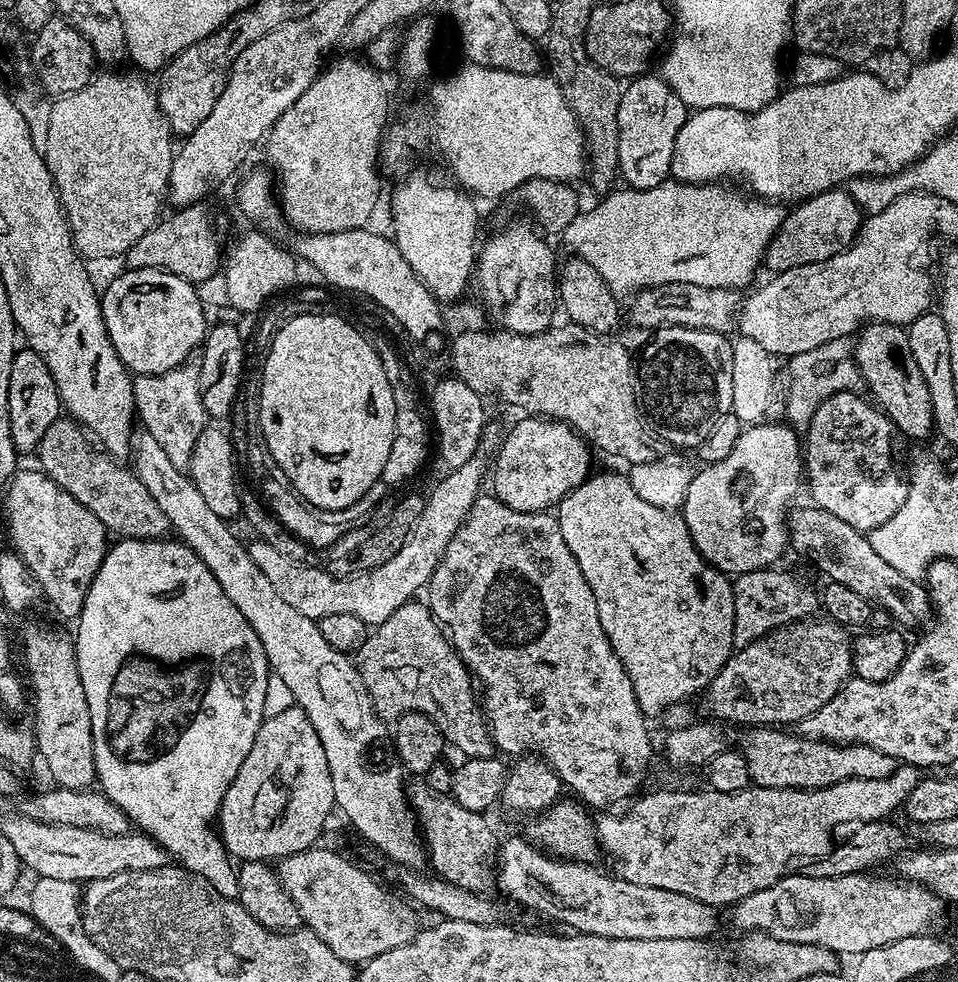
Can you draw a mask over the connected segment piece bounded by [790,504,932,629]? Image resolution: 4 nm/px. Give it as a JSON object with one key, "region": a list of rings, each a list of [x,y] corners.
{"region":[[[809,505],[808,508],[808,514],[804,510],[793,511],[790,540],[794,546],[796,544],[800,553],[828,576],[826,578],[831,583],[846,585],[875,607],[883,608],[899,627],[920,628],[931,619],[931,600],[927,587],[921,581],[907,578],[906,574],[895,569],[890,562],[883,561],[875,553],[867,535],[856,527],[816,505]]]}

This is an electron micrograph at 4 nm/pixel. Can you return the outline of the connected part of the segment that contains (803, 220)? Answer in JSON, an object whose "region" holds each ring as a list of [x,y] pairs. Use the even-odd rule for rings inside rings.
{"region":[[[847,190],[819,192],[816,196],[809,196],[808,199],[799,201],[793,208],[796,209],[785,215],[779,230],[776,231],[774,238],[768,244],[768,249],[764,251],[762,264],[765,269],[769,268],[769,273],[785,272],[799,264],[822,262],[826,258],[838,254],[843,248],[849,248],[853,240],[856,239],[856,233],[860,231],[862,209]]]}

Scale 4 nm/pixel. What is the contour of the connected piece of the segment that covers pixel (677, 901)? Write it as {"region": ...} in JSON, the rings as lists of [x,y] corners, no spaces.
{"region":[[[525,837],[510,838],[505,843],[501,843],[498,850],[497,859],[497,872],[496,882],[497,885],[516,901],[522,905],[532,908],[554,920],[558,920],[560,923],[570,927],[571,931],[578,933],[579,935],[596,936],[596,937],[608,937],[608,938],[637,938],[643,941],[658,941],[661,938],[690,938],[691,940],[708,940],[711,937],[711,932],[716,928],[716,912],[717,909],[713,905],[706,902],[698,902],[698,898],[690,898],[687,894],[674,894],[674,890],[661,890],[658,887],[652,886],[638,886],[636,883],[626,882],[624,879],[610,875],[609,876],[594,868],[595,865],[585,861],[570,861],[562,860],[550,855],[537,848],[533,843],[530,843]]]}

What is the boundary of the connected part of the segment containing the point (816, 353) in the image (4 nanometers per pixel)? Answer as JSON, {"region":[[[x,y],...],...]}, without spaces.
{"region":[[[847,339],[831,340],[809,352],[791,357],[788,364],[788,401],[784,404],[787,423],[792,426],[806,426],[814,410],[825,398],[836,392],[851,393],[861,387],[860,372],[853,359],[854,348]]]}

